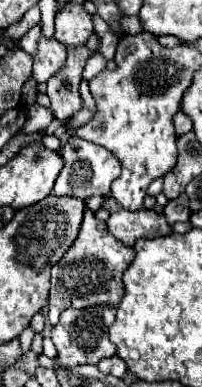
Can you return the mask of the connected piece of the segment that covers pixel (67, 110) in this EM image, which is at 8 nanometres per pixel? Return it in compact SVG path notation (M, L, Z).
M87 46L67 48L65 66L53 74L47 82L47 96L51 100L51 112L57 120L67 120L81 108L79 82L83 66L89 58L91 50Z

